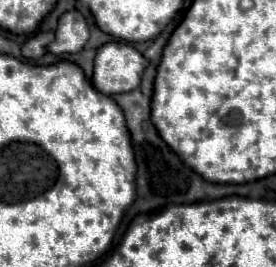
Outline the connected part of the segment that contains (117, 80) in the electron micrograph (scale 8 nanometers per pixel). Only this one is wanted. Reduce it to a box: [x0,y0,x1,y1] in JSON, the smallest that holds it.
[93,41,149,95]

